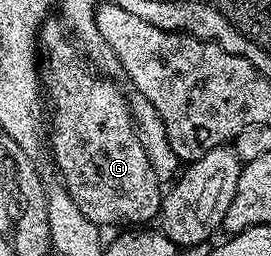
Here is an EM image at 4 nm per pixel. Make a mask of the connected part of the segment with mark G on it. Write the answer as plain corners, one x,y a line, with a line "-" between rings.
49,16
42,23
39,37
40,81
44,93
53,101
53,132
49,134
49,146
53,148
53,162
61,173
60,181
78,205
87,220
100,228
137,228
158,217
161,212
163,182
153,170
151,160
137,133
137,123
131,102
109,78
97,78
89,62
73,47
74,39
64,21
57,16

